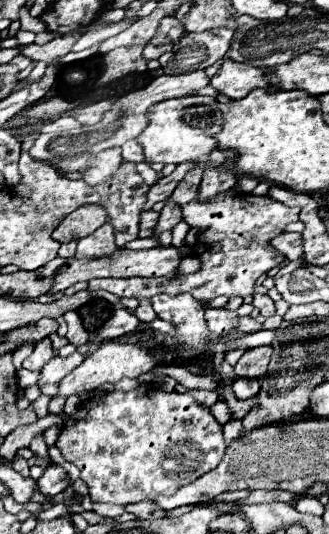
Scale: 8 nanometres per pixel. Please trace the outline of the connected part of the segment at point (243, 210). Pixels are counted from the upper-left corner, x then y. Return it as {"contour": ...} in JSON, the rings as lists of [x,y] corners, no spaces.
{"contour":[[[223,192],[209,202],[189,202],[183,206],[183,220],[193,228],[199,228],[195,256],[201,260],[201,268],[193,274],[179,274],[179,278],[95,278],[89,282],[89,290],[107,290],[115,296],[151,298],[155,294],[181,294],[189,292],[197,300],[213,300],[215,296],[247,296],[253,294],[255,280],[267,274],[273,266],[283,264],[285,254],[271,246],[275,236],[281,236],[287,224],[299,220],[299,208],[287,208],[285,204],[269,196],[231,194]]]}

